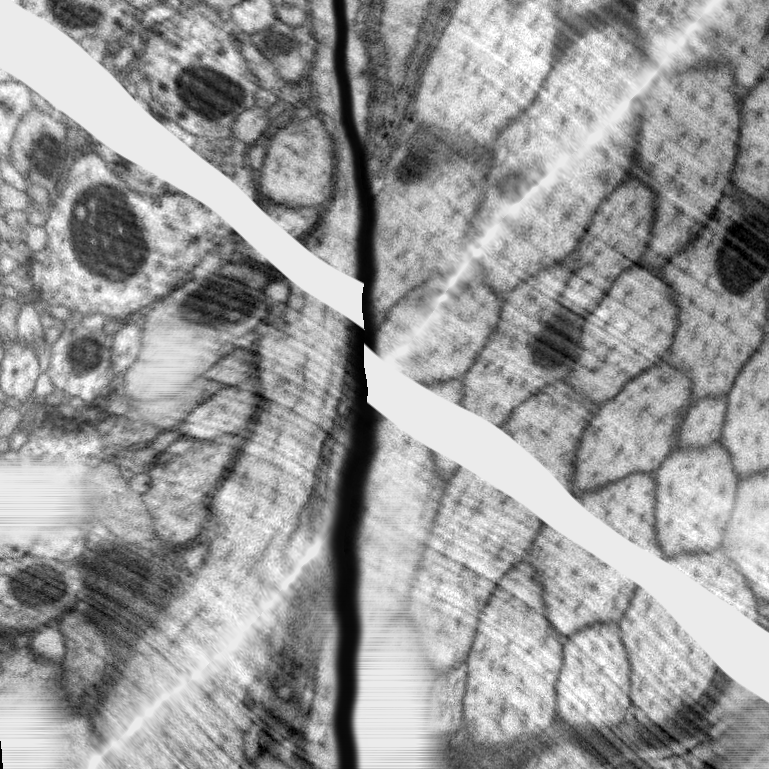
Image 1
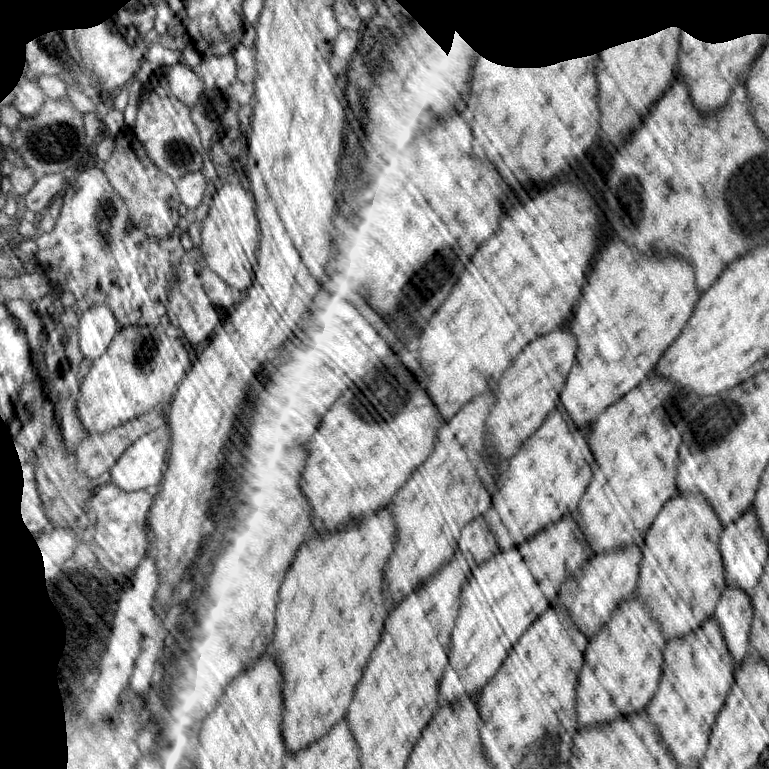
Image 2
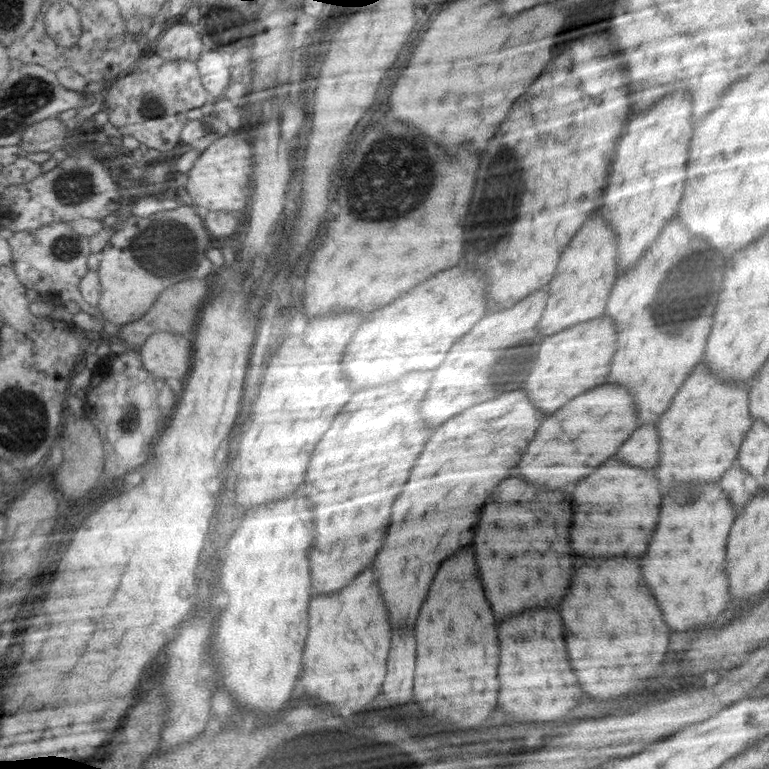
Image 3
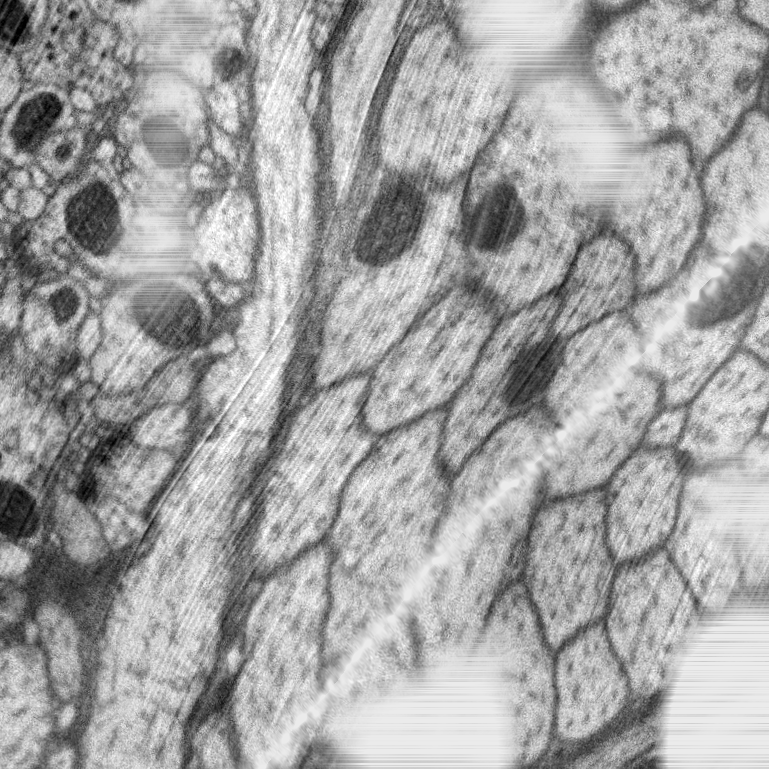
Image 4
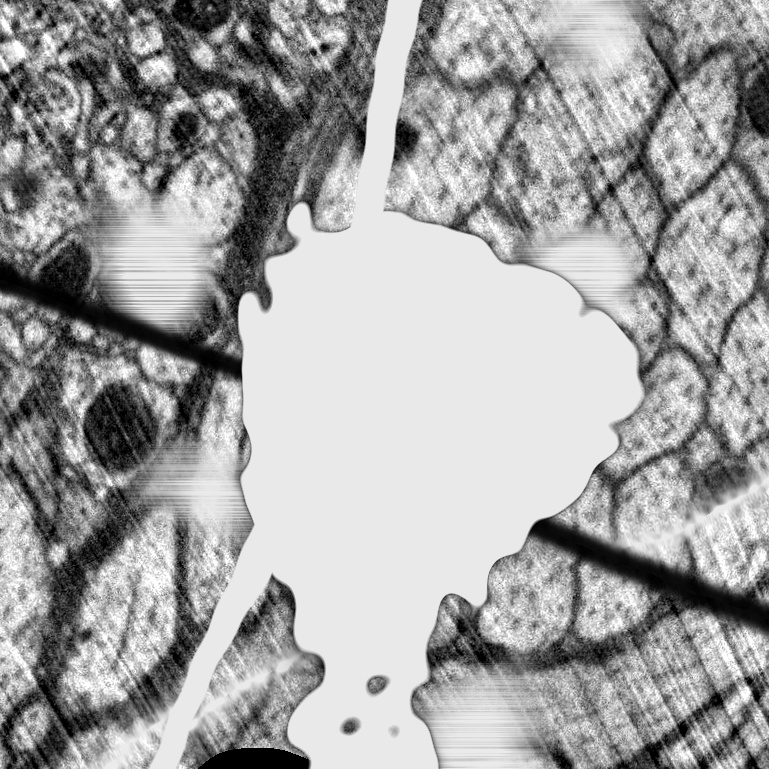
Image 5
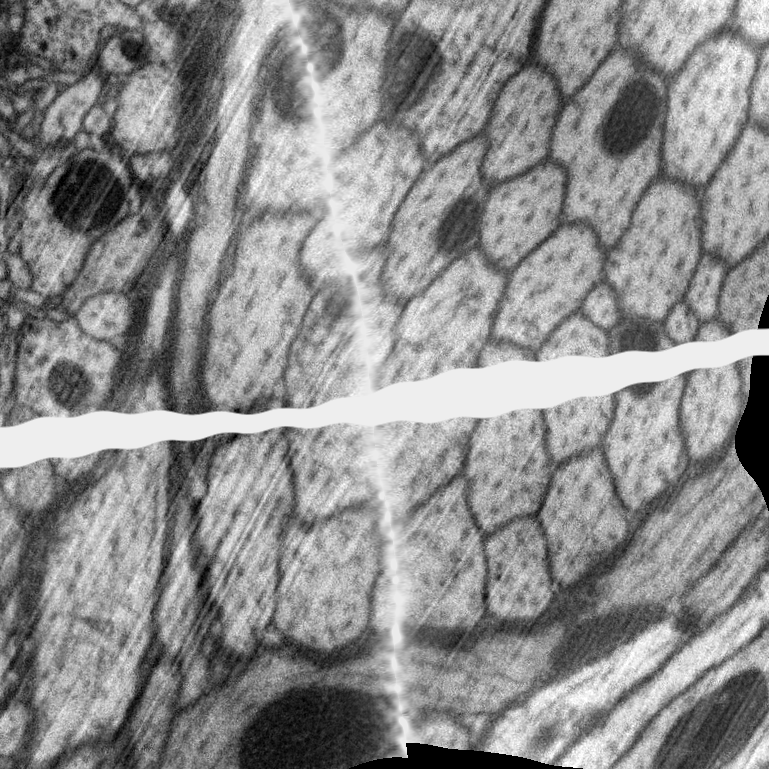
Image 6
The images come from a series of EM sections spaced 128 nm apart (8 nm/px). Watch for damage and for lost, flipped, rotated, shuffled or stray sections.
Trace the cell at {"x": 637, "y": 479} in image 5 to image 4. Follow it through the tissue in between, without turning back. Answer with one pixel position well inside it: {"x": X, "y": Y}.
{"x": 645, "y": 489}

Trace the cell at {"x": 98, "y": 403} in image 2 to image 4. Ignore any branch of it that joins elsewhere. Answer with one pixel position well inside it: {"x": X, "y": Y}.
{"x": 145, "y": 322}

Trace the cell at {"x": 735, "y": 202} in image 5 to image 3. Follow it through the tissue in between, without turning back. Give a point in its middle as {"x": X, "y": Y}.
{"x": 660, "y": 312}

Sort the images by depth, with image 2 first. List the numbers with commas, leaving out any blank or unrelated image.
2, 1, 4, 3, 6, 5

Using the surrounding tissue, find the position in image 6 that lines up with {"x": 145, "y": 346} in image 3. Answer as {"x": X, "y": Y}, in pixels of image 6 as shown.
{"x": 73, "y": 308}

